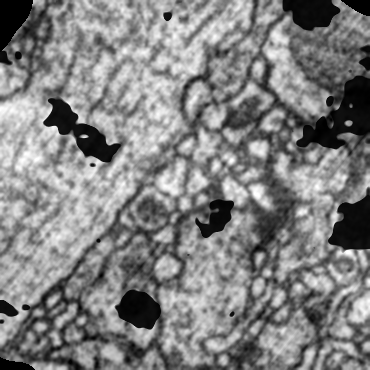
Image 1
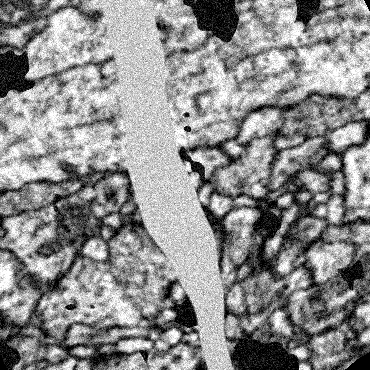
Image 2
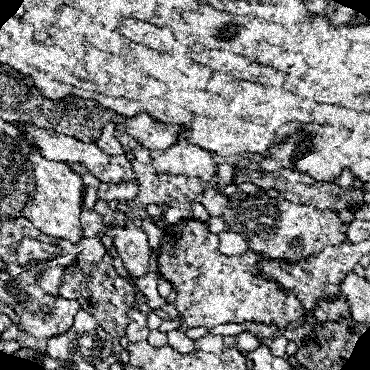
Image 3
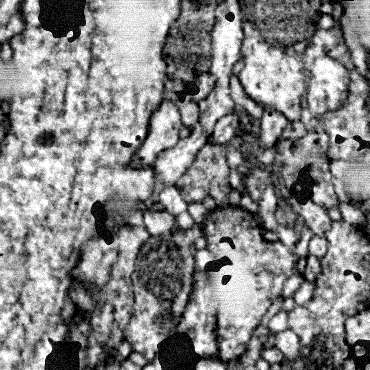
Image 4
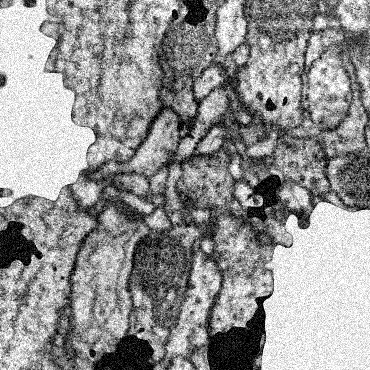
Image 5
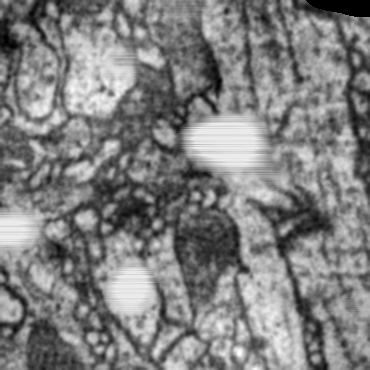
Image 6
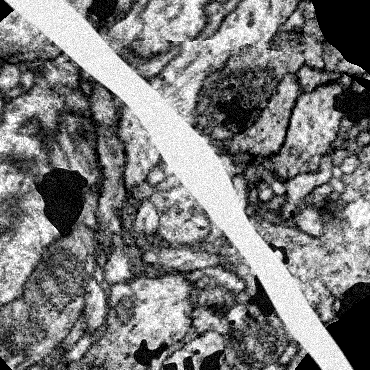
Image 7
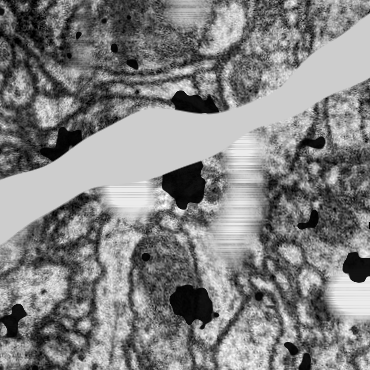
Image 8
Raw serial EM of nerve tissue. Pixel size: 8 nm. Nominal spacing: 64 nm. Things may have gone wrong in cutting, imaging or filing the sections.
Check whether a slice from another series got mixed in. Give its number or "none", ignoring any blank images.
none

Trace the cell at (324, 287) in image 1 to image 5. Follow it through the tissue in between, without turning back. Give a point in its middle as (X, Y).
(292, 196)

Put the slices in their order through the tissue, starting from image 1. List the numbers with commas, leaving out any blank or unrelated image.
1, 2, 3, 4, 5, 6, 7, 8

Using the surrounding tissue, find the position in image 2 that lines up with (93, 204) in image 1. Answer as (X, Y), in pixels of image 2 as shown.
(69, 153)

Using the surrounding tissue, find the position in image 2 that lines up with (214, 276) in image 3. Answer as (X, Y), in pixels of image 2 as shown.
(119, 281)

